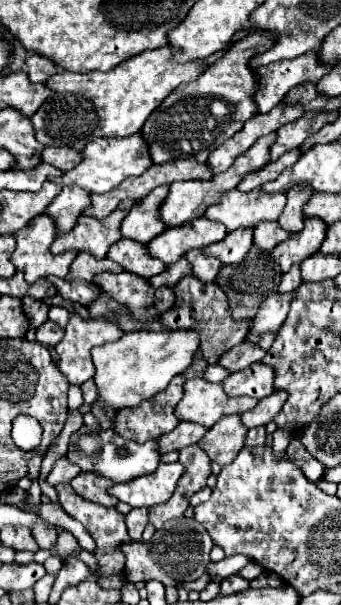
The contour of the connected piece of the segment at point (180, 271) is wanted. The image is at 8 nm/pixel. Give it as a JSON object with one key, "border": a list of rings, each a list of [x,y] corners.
{"border":[[[182,258],[180,262],[176,262],[176,264],[168,266],[168,268],[166,268],[166,270],[160,274],[160,278],[162,278],[162,284],[164,284],[164,286],[170,286],[170,288],[174,288],[174,286],[176,286],[176,282],[178,282],[180,278],[188,276],[190,272],[192,272],[192,268],[188,266],[186,258]]]}

